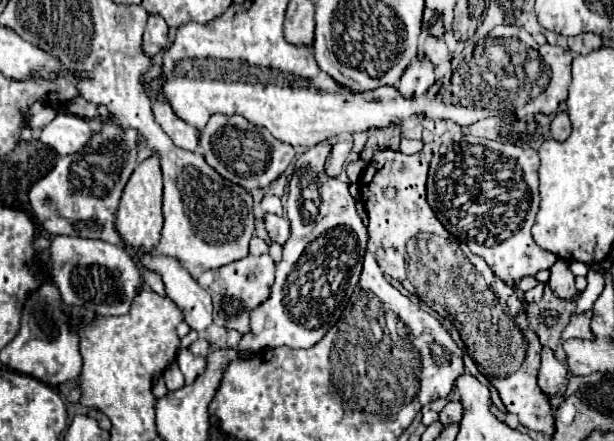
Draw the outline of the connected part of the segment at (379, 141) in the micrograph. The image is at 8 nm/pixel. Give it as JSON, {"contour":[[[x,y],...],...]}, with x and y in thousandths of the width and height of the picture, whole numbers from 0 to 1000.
{"contour":[[[632,286],[632,290],[612,290],[612,295],[603,295],[603,308],[599,308],[599,322],[593,331],[593,345],[586,349],[586,358],[593,367],[603,367],[606,363],[606,349],[616,340],[616,331],[632,331],[638,340],[645,340],[651,331],[651,286]]]}

